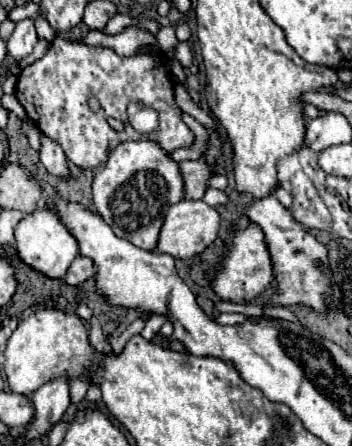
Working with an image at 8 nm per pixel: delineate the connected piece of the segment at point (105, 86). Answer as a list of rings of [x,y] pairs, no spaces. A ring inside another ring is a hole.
[[[56,36],[52,40],[48,52],[40,60],[36,60],[32,66],[22,70],[20,80],[16,84],[16,98],[20,100],[26,114],[32,118],[32,122],[46,136],[52,136],[52,140],[56,140],[62,146],[66,158],[80,168],[96,168],[96,166],[104,164],[108,160],[108,154],[112,152],[112,148],[116,148],[116,144],[120,144],[124,140],[156,140],[166,152],[190,146],[194,142],[194,134],[182,122],[182,118],[180,118],[182,110],[174,102],[174,80],[172,80],[170,64],[166,62],[166,58],[162,54],[156,54],[156,52],[136,52],[134,56],[122,58],[112,48],[86,46],[86,44],[78,44],[78,42],[68,42],[60,36]],[[90,96],[96,96],[100,100],[98,114],[92,112],[88,106]],[[132,102],[140,102],[142,106],[148,106],[158,112],[158,128],[154,132],[140,134],[132,128],[132,124],[126,116],[126,108]],[[108,116],[122,120],[126,126],[124,132],[112,130],[108,124]]]

